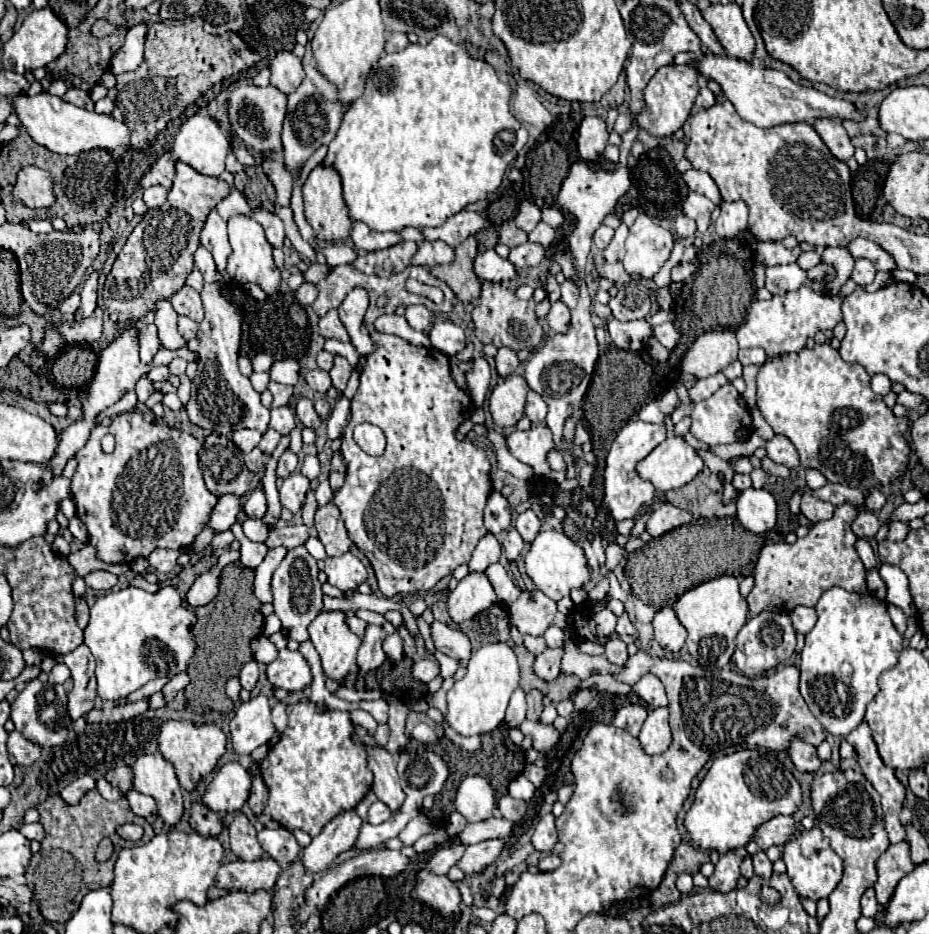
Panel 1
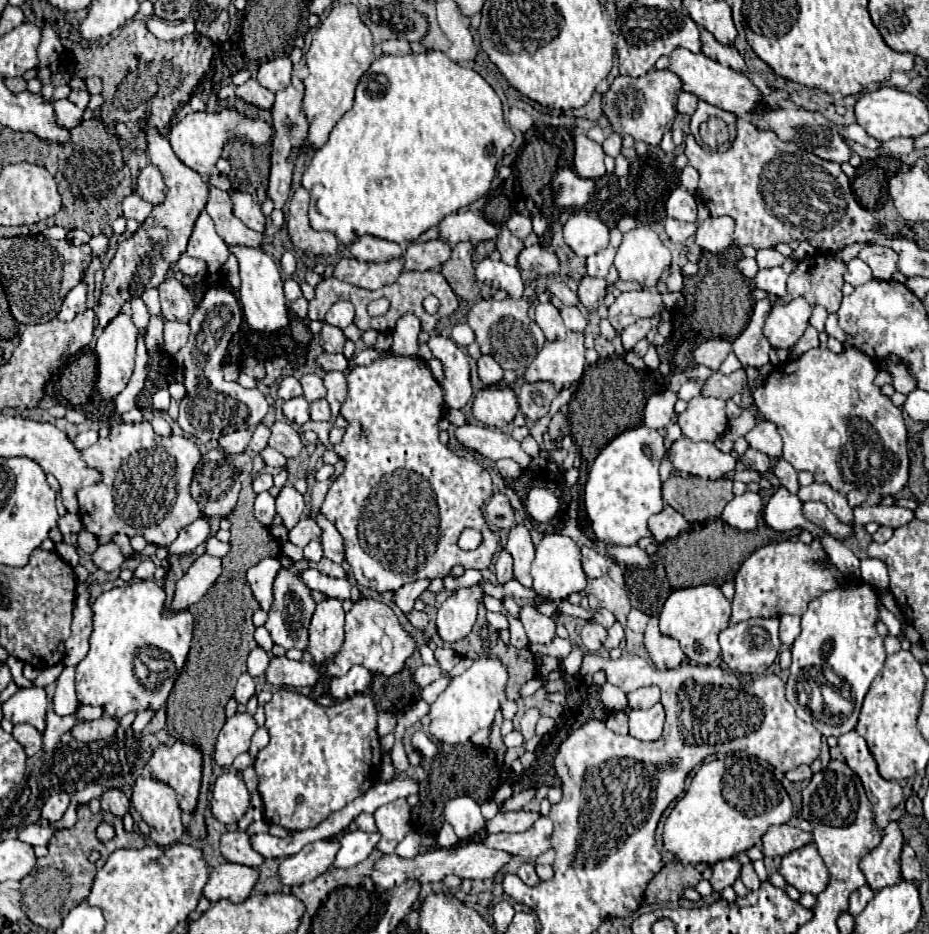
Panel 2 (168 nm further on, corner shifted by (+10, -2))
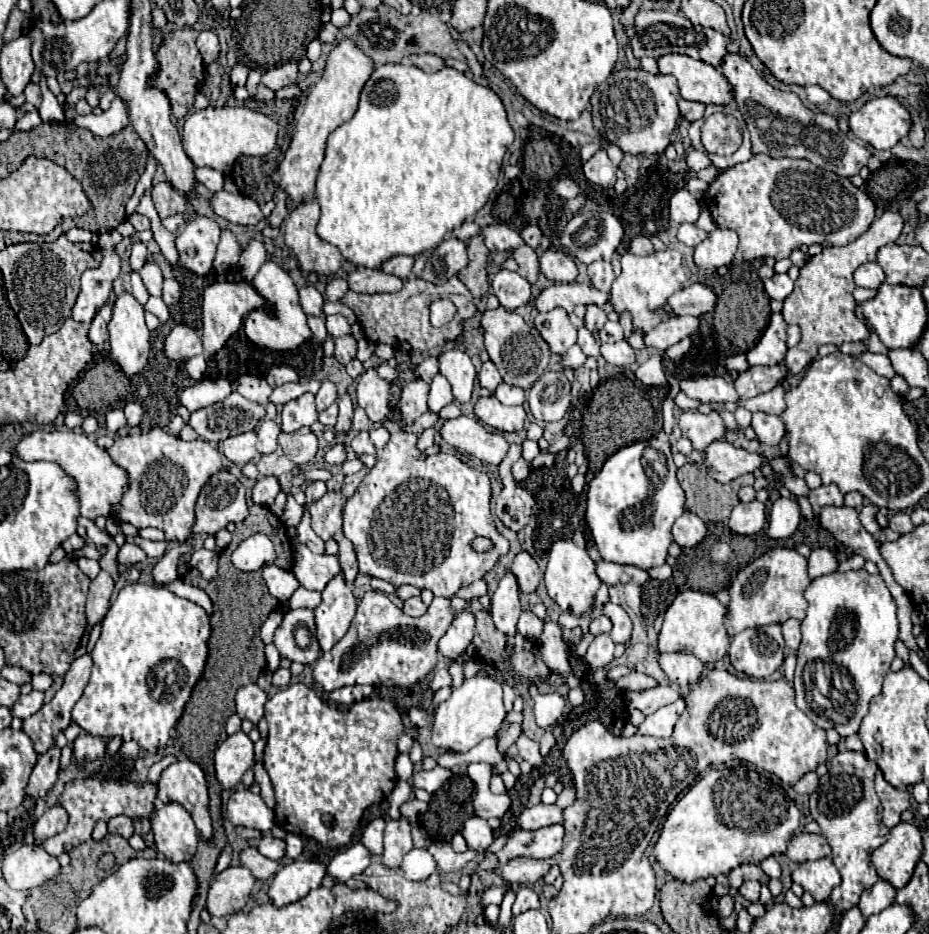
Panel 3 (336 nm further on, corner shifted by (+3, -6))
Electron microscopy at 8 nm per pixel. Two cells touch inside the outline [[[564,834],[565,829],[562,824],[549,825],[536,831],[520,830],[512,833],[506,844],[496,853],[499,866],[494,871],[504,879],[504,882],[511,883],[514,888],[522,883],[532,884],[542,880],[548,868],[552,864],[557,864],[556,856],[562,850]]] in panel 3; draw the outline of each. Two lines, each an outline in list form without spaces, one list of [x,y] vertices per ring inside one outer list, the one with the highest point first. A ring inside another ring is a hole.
[[[562,824],[549,825],[536,831],[520,830],[512,833],[506,844],[496,853],[499,865],[519,856],[541,860],[556,858],[562,850],[564,834]]]
[[[519,856],[497,866],[494,871],[504,879],[504,882],[509,882],[516,888],[522,883],[532,884],[542,880],[552,864],[557,864],[556,858],[541,860]]]

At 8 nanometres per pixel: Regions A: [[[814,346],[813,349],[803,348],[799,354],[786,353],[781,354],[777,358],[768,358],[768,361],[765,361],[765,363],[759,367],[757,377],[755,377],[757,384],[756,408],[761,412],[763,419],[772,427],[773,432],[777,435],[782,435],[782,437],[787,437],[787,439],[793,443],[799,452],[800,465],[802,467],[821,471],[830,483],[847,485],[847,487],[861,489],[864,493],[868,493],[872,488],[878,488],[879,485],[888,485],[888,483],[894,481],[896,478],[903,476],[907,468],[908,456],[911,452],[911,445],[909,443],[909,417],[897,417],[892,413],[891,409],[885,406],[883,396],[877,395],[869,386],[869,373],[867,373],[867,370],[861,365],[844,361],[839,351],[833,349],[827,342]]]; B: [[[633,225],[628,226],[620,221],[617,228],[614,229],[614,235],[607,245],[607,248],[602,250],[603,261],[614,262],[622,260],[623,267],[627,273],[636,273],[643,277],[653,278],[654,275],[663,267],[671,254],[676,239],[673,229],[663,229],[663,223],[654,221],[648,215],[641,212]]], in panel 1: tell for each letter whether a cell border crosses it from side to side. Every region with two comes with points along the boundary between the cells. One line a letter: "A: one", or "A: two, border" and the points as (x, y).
A: one
B: two, border (629, 228), (625, 239), (625, 252), (622, 260)

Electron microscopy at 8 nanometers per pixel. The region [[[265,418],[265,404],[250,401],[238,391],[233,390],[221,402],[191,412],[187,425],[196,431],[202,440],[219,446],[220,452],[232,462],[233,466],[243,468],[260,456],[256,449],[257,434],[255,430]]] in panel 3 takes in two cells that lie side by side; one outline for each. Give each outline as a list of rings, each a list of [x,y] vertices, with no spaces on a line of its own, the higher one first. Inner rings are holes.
[[[233,390],[221,402],[191,412],[187,425],[202,440],[220,446],[228,437],[255,431],[265,418],[265,404],[250,401]]]
[[[249,431],[233,437],[228,437],[220,444],[220,452],[232,462],[233,466],[246,466],[249,462],[256,461],[259,453],[256,449],[257,434]]]

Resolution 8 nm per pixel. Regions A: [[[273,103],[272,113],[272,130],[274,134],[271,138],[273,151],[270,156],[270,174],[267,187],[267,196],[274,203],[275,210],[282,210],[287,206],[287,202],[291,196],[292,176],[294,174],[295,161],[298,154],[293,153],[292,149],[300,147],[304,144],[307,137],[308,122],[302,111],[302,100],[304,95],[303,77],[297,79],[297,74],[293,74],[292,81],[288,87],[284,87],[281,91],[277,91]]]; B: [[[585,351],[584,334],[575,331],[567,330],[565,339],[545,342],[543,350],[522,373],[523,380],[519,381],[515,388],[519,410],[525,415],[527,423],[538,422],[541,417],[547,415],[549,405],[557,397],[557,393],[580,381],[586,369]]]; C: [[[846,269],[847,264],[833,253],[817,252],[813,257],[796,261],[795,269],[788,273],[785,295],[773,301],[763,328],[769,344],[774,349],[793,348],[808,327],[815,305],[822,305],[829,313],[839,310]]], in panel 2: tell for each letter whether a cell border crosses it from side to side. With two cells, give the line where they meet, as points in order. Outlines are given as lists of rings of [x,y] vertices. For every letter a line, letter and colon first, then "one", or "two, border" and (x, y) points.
A: one
B: two, border (523, 380), (526, 379), (529, 382), (533, 382), (536, 379), (549, 380), (558, 391)
C: two, border (775, 300), (781, 304), (786, 304), (795, 297), (801, 297), (811, 308)

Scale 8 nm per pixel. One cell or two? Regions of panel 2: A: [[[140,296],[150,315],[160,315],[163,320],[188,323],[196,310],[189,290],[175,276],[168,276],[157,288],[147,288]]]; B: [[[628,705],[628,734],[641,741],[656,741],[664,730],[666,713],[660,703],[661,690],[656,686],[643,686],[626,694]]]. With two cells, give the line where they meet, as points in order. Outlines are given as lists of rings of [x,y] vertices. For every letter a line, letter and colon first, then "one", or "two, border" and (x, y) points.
A: two, border (157, 288), (159, 302), (161, 316)
B: two, border (659, 702), (657, 701), (643, 709), (628, 709)

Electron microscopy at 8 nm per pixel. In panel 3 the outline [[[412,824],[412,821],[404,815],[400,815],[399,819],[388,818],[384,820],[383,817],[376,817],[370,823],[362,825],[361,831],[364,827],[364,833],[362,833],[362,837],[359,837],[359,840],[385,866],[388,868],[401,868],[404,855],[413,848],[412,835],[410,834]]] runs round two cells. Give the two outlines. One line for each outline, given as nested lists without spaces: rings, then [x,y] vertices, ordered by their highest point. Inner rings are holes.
[[[400,815],[399,819],[385,819],[383,852],[377,857],[388,868],[401,868],[401,861],[412,850],[412,821]]]
[[[376,817],[370,823],[364,823],[361,827],[361,831],[364,827],[364,833],[362,833],[362,837],[359,837],[363,846],[367,848],[367,850],[371,851],[371,854],[377,858],[381,856],[383,852],[383,833],[385,829],[385,820],[383,817]]]

